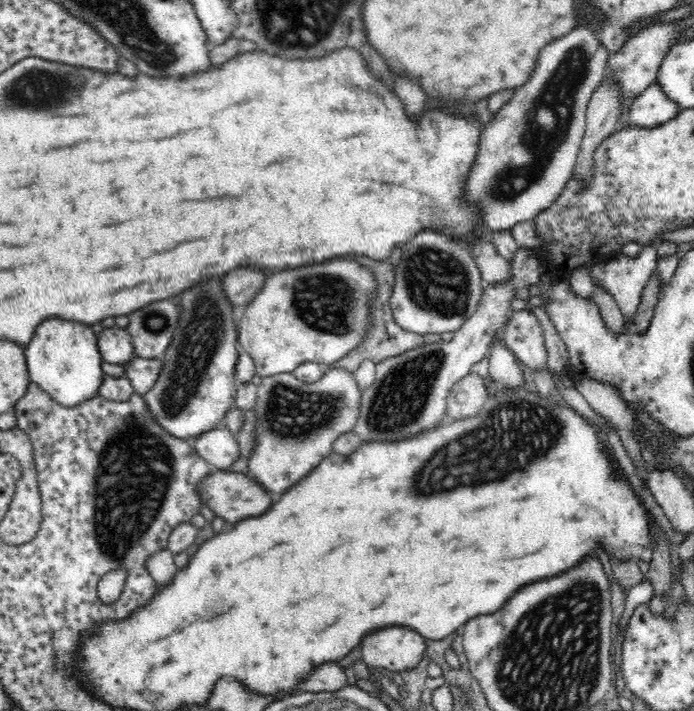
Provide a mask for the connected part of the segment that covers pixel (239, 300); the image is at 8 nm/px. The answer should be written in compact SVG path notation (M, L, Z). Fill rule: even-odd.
M252 266L234 268L224 276L224 290L232 305L247 305L266 282L266 274Z

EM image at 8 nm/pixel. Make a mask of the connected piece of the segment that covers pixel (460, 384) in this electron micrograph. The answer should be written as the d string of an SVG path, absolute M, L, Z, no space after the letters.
M468 373L454 384L446 396L447 416L452 418L470 418L478 416L478 410L488 398L491 383L476 373Z

